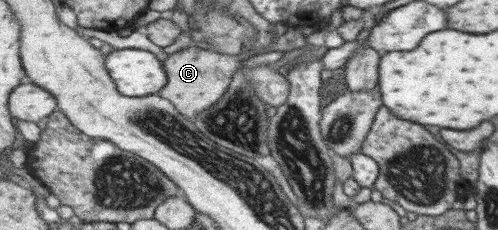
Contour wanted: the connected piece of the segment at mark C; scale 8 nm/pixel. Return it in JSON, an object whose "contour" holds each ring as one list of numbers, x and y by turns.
{"contour":[[191,44,179,52,170,54,168,59,163,62,168,83,166,89,162,89,159,94,174,101,174,105,178,105,178,109,182,109,182,113,186,113,186,117,194,117,194,115,210,109,225,96,235,73,242,68,242,61,246,59,246,55,234,57]]}

